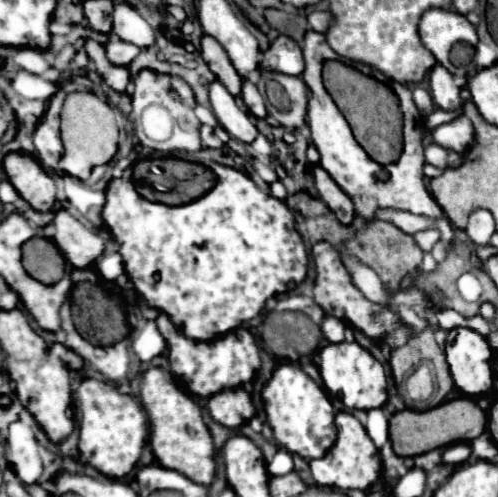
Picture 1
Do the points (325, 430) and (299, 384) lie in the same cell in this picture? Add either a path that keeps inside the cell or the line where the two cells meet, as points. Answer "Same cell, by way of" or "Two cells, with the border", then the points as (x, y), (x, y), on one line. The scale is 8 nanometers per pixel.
Same cell, by way of (323, 432), (308, 406)

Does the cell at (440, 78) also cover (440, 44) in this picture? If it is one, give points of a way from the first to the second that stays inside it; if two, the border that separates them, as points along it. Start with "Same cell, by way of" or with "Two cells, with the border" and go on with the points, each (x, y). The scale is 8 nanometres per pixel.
Two cells, with the border (438, 64), (445, 67), (459, 82)

